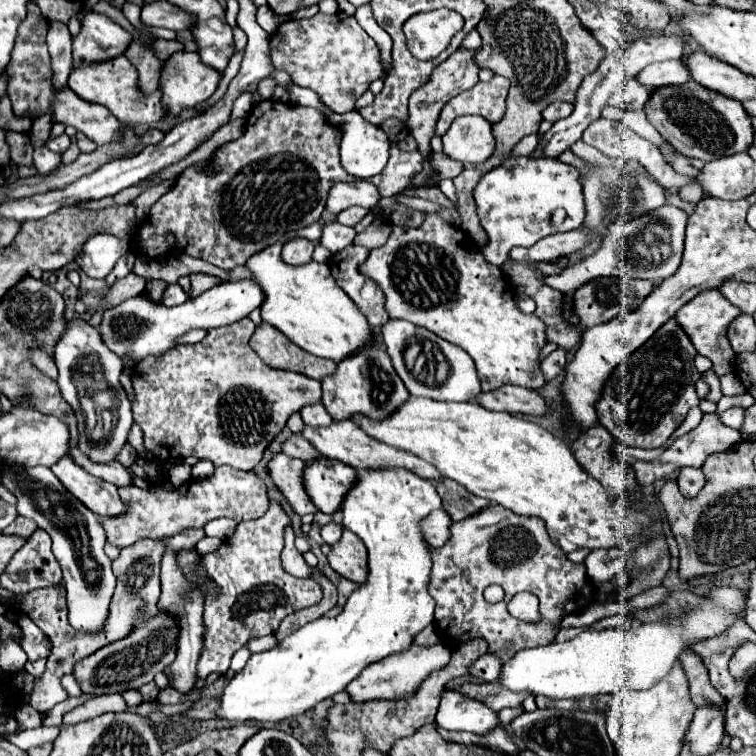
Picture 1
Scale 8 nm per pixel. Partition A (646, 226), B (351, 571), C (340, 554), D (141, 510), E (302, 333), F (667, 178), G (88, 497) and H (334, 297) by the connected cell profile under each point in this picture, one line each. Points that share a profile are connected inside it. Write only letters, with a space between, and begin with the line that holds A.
A
B C
D
E H
F
G

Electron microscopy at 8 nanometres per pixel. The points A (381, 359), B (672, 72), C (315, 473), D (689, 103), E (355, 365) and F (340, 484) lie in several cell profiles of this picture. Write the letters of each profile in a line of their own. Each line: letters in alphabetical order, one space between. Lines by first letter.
A E
B
C F
D

